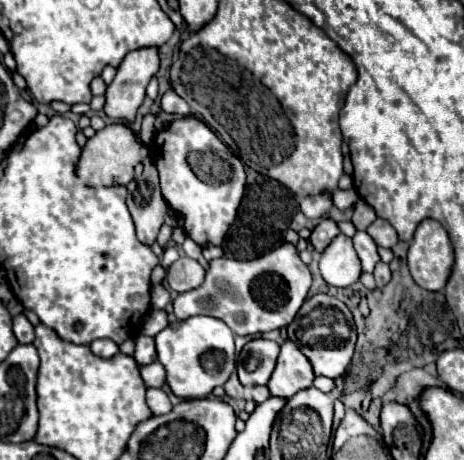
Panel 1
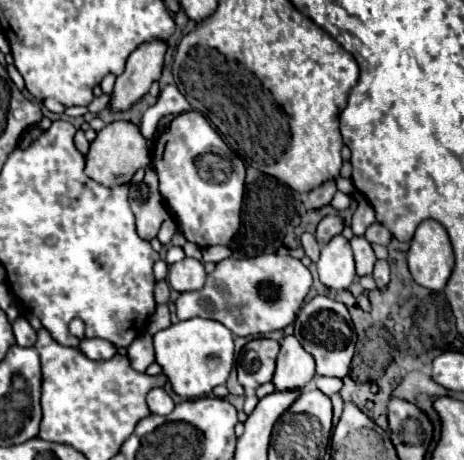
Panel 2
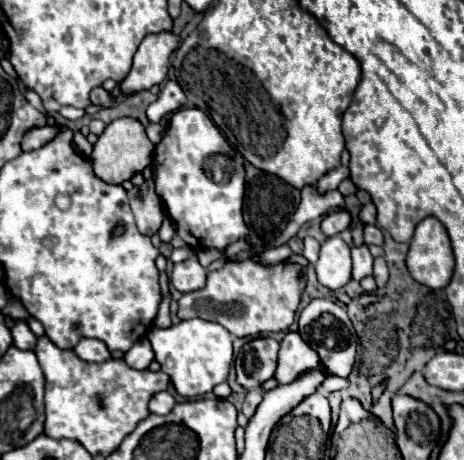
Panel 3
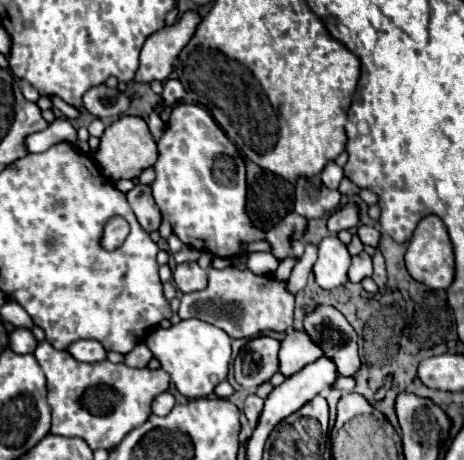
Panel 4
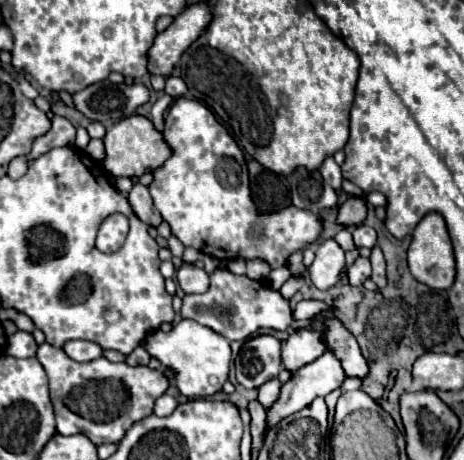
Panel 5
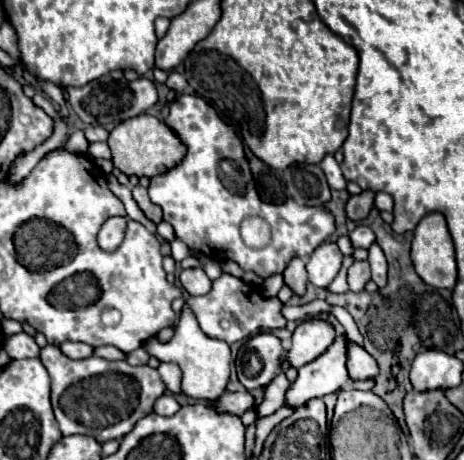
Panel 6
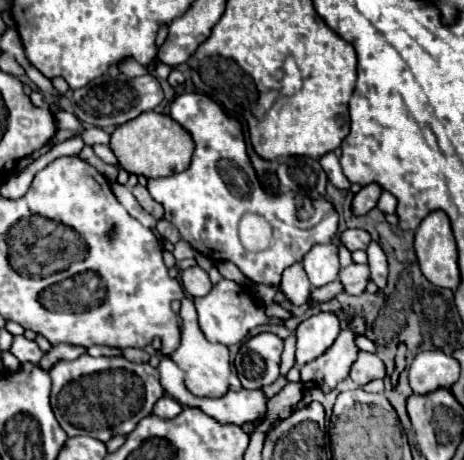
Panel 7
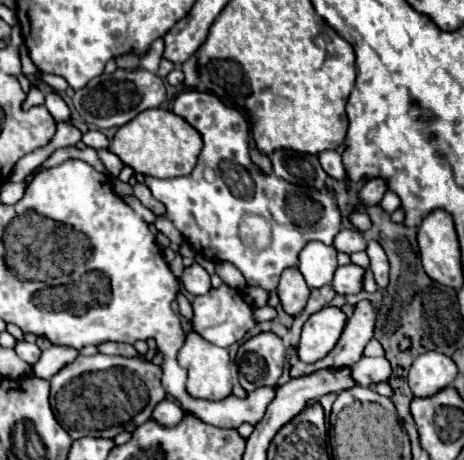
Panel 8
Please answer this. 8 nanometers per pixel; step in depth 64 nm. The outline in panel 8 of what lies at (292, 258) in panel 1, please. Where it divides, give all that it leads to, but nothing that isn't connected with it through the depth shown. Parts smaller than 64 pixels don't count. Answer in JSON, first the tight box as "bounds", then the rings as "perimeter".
{"bounds":[192,284,254,348],"perimeter":[[[222,284],[216,290],[206,292],[204,296],[196,296],[192,302],[194,318],[192,318],[192,330],[200,334],[204,340],[212,340],[212,344],[228,348],[230,344],[238,342],[250,328],[254,328],[252,320],[252,308],[244,302],[242,294],[226,284]]]}

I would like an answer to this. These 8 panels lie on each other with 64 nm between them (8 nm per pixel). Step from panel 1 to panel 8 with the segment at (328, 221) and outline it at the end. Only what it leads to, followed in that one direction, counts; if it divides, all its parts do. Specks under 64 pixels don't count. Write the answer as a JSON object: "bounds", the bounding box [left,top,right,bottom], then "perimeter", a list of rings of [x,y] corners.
{"bounds":[360,178,388,204],"perimeter":[[[372,178],[366,182],[366,186],[360,190],[360,198],[364,204],[378,204],[384,196],[384,192],[388,190],[386,180],[382,178]]]}

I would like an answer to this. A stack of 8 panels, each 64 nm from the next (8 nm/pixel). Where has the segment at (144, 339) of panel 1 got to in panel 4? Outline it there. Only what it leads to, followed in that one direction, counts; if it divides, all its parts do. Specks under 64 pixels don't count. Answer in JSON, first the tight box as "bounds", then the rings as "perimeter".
{"bounds":[126,344,152,368],"perimeter":[[[136,344],[136,348],[132,352],[126,354],[126,364],[132,368],[144,368],[152,358],[152,352],[148,352],[146,344]]]}

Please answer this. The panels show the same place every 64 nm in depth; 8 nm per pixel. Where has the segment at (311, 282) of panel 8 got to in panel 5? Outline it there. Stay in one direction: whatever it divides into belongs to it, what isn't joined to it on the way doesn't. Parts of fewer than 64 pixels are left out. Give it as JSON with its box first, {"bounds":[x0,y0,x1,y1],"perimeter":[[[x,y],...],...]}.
{"bounds":[308,240,344,290],"perimeter":[[[324,240],[316,248],[316,258],[308,268],[308,274],[316,288],[328,290],[336,286],[342,268],[344,268],[344,250],[338,246],[336,240]]]}

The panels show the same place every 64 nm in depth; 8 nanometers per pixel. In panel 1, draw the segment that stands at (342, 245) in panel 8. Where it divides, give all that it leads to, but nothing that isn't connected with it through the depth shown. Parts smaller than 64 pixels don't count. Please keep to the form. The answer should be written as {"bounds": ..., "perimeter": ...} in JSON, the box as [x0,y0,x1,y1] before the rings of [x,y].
{"bounds":[368,220,398,248],"perimeter":[[[374,220],[368,230],[370,238],[378,244],[378,246],[384,246],[384,248],[392,248],[396,242],[398,242],[398,236],[396,236],[396,230],[386,222],[386,220]]]}

